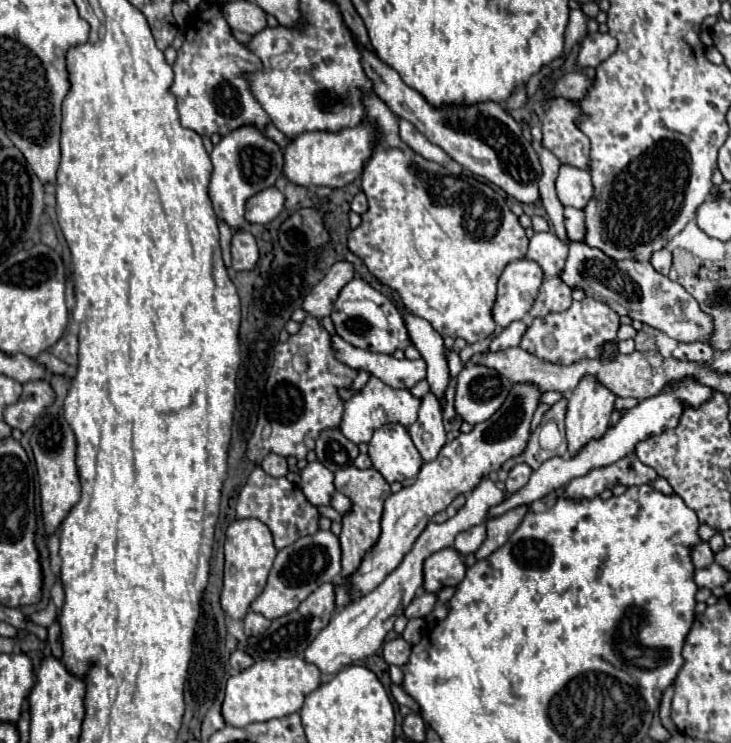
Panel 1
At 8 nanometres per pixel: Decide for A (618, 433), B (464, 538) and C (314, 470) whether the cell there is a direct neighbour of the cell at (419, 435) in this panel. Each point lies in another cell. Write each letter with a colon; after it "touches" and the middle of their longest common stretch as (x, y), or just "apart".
A: apart
B: apart
C: apart

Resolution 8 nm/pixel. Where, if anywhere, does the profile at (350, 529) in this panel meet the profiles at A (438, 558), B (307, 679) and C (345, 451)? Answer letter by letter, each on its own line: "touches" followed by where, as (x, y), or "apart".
A: apart
B: apart
C: touches (343, 468)

